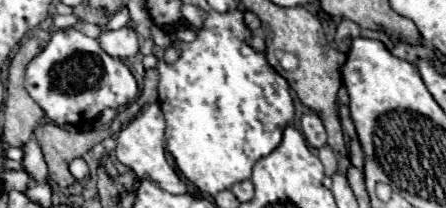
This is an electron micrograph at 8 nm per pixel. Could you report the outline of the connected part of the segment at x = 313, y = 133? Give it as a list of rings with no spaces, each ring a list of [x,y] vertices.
[[[305,114],[301,118],[301,130],[303,130],[303,136],[307,140],[309,146],[313,148],[321,148],[325,146],[325,140],[327,140],[327,134],[325,134],[325,128],[323,128],[323,122],[317,114]]]

